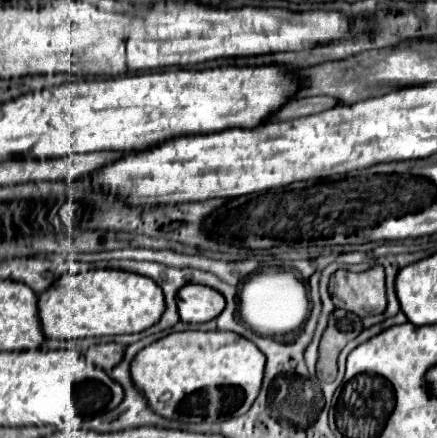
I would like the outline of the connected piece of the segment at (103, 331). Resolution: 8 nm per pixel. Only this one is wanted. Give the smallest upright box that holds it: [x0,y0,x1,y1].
[36,269,164,341]

